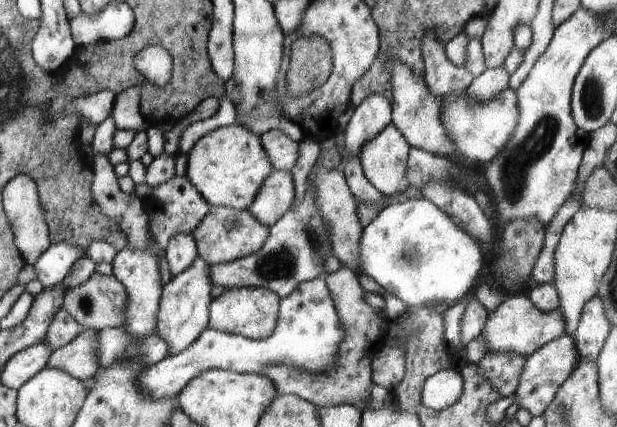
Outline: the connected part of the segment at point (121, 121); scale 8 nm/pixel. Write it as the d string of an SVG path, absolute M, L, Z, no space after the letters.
M131 87L117 95L112 111L115 126L119 130L131 131L131 133L145 132L150 128L149 121L141 116L140 105L139 87Z

